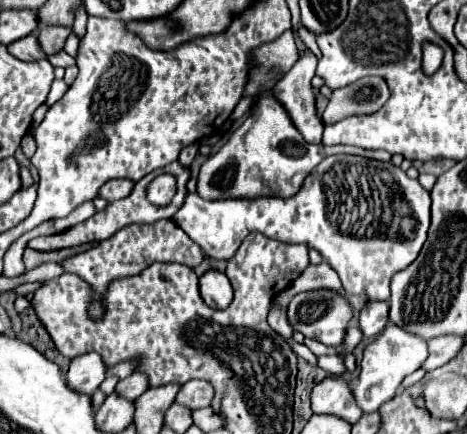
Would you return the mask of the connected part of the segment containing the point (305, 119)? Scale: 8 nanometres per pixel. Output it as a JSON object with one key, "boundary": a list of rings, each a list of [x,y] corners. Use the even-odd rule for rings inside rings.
{"boundary":[[[311,49],[299,51],[297,63],[271,89],[273,97],[285,107],[293,125],[301,131],[307,143],[321,143],[323,135],[323,121],[315,113],[315,97],[311,91],[315,67],[315,53]]]}

